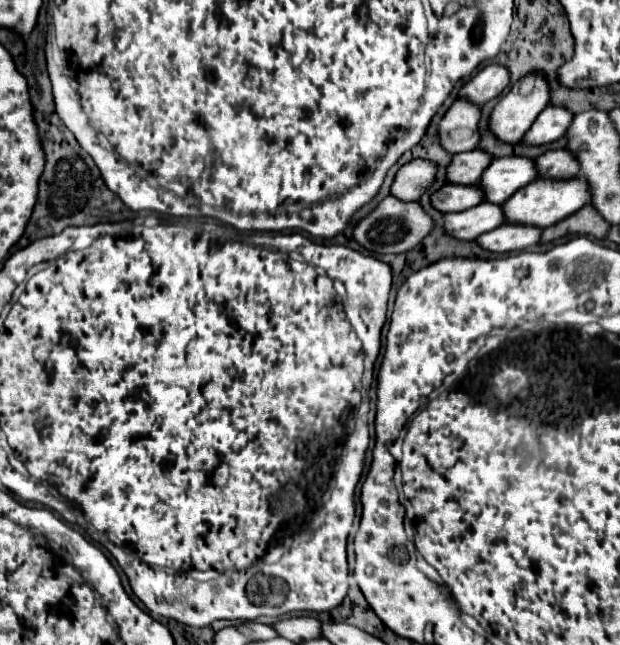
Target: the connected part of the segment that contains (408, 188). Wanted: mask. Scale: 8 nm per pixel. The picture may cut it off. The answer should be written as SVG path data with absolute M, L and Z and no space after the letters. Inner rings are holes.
M414 158L404 164L392 184L392 194L400 200L420 200L420 196L432 186L438 164L424 158Z

